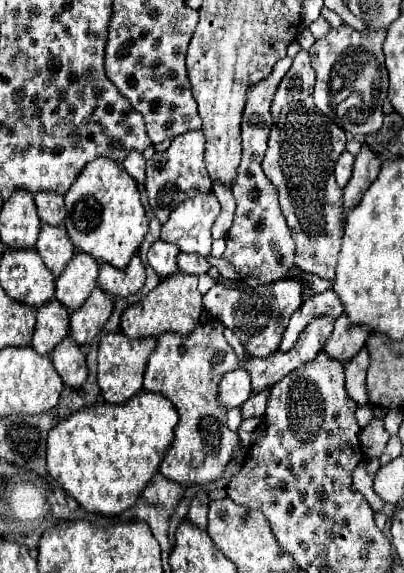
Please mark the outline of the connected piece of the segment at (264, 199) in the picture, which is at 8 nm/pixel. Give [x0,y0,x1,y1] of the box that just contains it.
[223,56,299,288]

